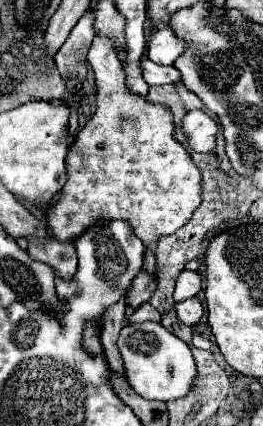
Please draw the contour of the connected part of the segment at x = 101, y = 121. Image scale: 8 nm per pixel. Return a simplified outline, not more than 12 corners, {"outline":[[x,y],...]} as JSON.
{"outline":[[96,33],[96,113],[46,209],[58,241],[126,219],[148,249],[202,201],[164,105]]}

